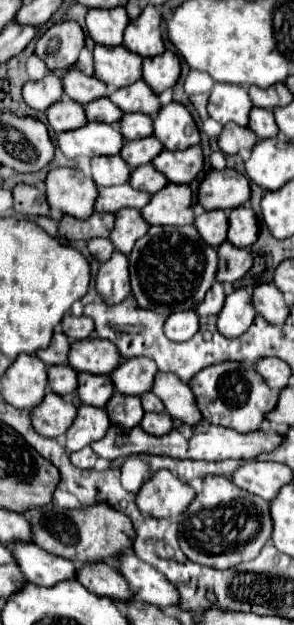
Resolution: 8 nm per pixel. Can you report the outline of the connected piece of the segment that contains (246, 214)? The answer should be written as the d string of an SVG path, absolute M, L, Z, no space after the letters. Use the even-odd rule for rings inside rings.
M236 207L228 215L228 241L236 247L248 247L258 237L258 221L250 207Z

